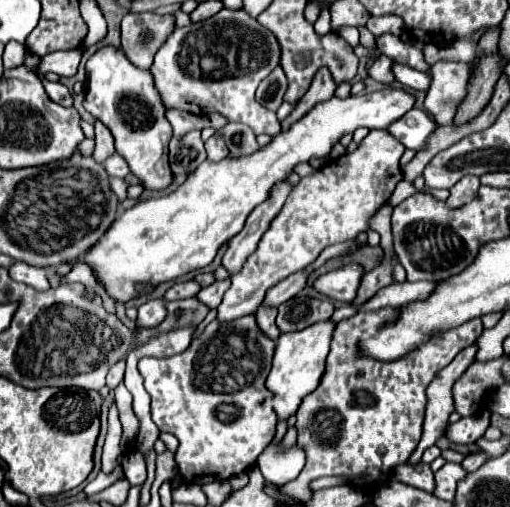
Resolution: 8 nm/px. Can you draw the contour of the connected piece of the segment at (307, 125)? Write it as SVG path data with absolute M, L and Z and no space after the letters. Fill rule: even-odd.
M384 88L364 96L334 96L320 102L304 114L304 118L296 120L288 130L276 134L254 154L238 158L226 156L220 162L206 160L174 192L138 202L124 210L100 242L88 250L84 262L98 272L98 278L106 286L108 294L120 302L136 296L134 284L138 282L158 286L160 282L204 268L214 260L218 248L244 228L248 214L268 200L272 188L278 182L284 182L298 164L314 158L326 158L344 134L354 134L360 126L370 130L388 128L412 106L414 96L398 88Z

